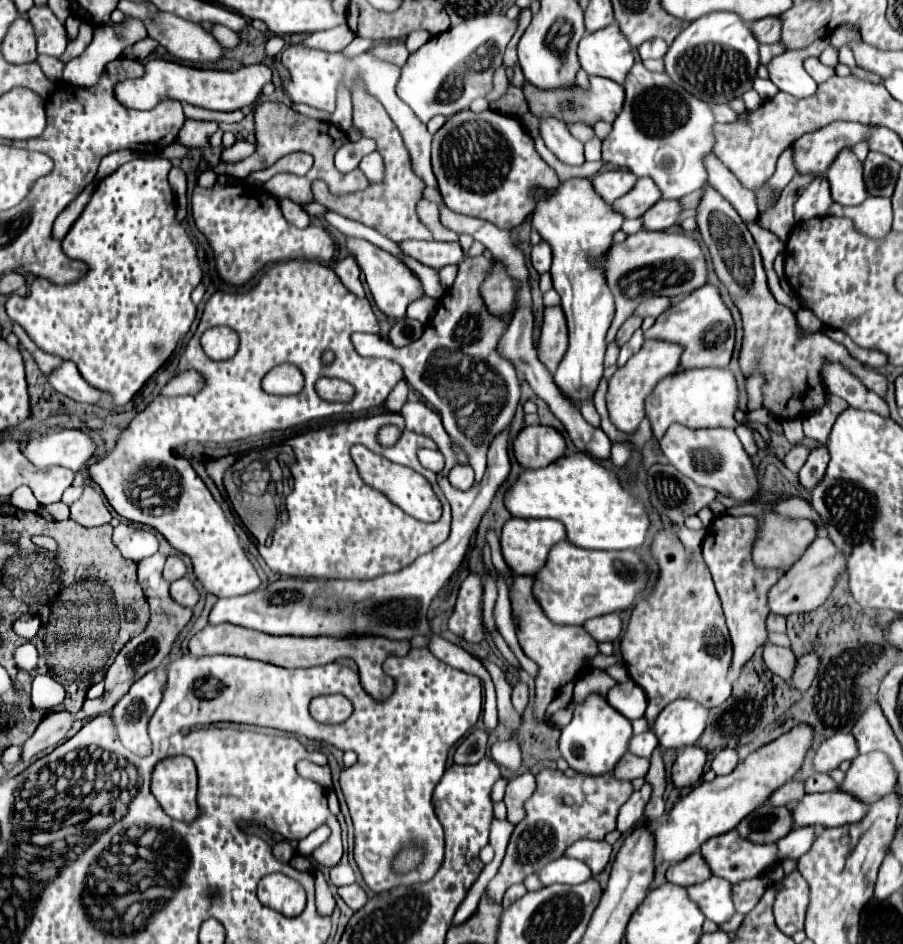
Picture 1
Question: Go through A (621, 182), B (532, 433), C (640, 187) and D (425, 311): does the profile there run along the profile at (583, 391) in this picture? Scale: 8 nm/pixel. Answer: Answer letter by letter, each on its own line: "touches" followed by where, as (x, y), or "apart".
A: touches (598, 192)
B: apart
C: touches (616, 212)
D: apart

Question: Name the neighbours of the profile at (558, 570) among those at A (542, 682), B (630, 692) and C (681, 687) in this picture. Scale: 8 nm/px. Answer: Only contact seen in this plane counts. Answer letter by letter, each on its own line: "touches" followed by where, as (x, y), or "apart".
A: touches (544, 612)
B: apart
C: touches (634, 602)

